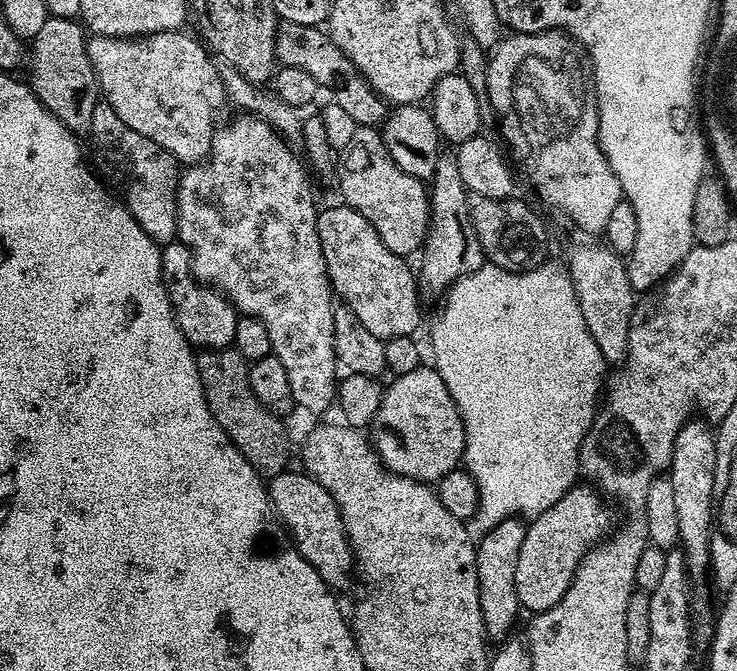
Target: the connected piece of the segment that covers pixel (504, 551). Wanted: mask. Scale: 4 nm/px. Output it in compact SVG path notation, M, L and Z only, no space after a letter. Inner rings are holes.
M513 518L498 522L498 526L481 535L476 544L482 618L487 635L496 642L503 641L511 633L508 631L515 626L516 615L521 615L522 612L518 590L514 587L514 573L518 567L518 550L522 546L522 538L526 538L525 521Z

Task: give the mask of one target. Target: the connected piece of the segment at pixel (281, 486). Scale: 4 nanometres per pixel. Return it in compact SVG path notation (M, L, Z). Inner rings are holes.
M286 470L267 481L268 501L272 503L275 519L286 529L287 535L302 554L302 558L306 558L306 562L310 562L310 566L314 566L314 570L318 570L318 574L327 582L328 587L343 594L351 586L352 576L354 580L354 557L344 529L340 508L326 490L326 486L319 484L314 477L303 470L292 471Z

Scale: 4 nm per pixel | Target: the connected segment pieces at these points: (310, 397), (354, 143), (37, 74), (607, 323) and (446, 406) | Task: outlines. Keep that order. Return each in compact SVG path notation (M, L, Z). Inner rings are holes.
M251 114L236 115L225 128L217 127L208 159L181 171L176 191L176 235L190 250L196 279L223 292L237 313L258 318L266 326L272 355L286 366L296 408L324 412L331 404L333 407L338 396L338 361L334 350L334 293L318 242L313 181L305 161L267 121Z
M356 127L350 146L339 153L339 184L343 203L358 210L378 230L378 238L386 242L391 252L408 258L411 252L419 253L423 249L430 227L429 189L406 174L406 170L398 170L386 150L383 135L375 127Z
M49 16L46 26L38 30L30 42L26 56L26 83L33 94L50 110L58 122L68 127L69 132L88 134L92 130L94 106L101 99L100 83L96 81L94 70L88 57L89 37L79 19Z
M607 243L580 244L568 256L566 271L574 294L578 294L578 306L582 306L582 318L590 329L602 358L616 366L628 352L628 335L632 329L632 314L638 303L637 293L630 286L625 257L612 251Z
M432 366L410 370L385 387L375 427L380 427L378 459L388 471L421 482L435 482L461 467L464 458L464 423L446 382Z

